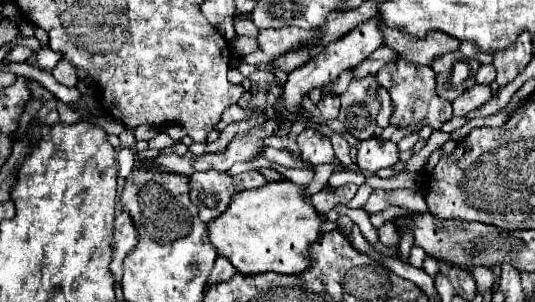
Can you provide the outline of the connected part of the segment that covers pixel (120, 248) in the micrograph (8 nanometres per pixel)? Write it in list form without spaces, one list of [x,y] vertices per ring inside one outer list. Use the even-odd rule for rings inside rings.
[[[121,210],[115,216],[115,252],[113,252],[113,260],[111,260],[111,272],[113,272],[115,282],[121,280],[123,260],[135,248],[137,242],[139,242],[139,234],[133,224],[133,218],[127,210]]]

